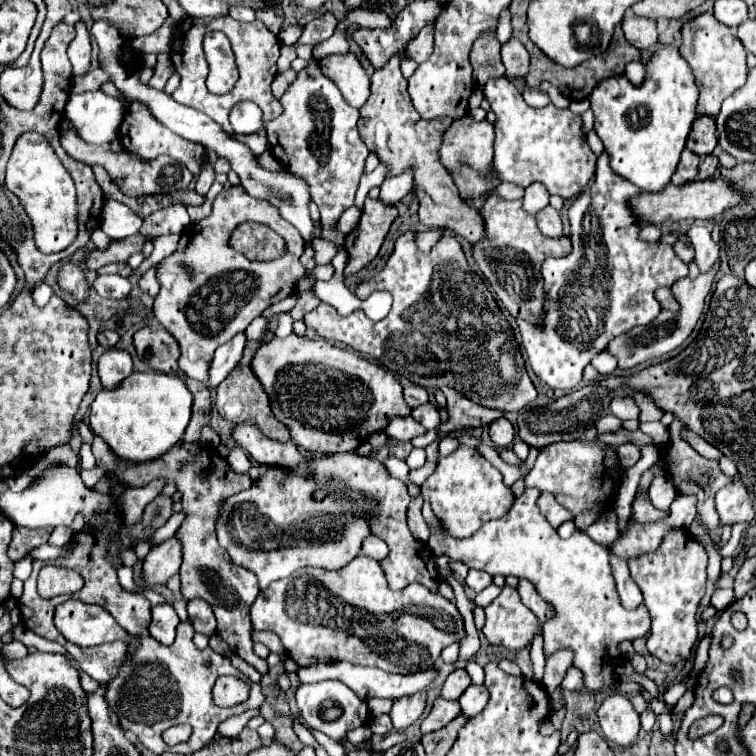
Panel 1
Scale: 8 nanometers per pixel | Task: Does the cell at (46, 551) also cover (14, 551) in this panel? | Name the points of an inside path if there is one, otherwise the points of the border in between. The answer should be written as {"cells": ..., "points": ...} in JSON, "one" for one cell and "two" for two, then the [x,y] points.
{"cells":"two","points":[[29,554],[29,551],[31,551],[31,549],[44,545],[48,542]]}

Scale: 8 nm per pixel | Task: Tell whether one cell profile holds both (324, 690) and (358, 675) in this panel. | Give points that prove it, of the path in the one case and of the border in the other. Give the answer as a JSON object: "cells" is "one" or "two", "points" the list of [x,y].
{"cells":"two","points":[[301,684],[318,683],[319,681],[324,681],[327,679],[338,679],[345,683],[345,685],[348,685],[361,699],[366,700]]}

